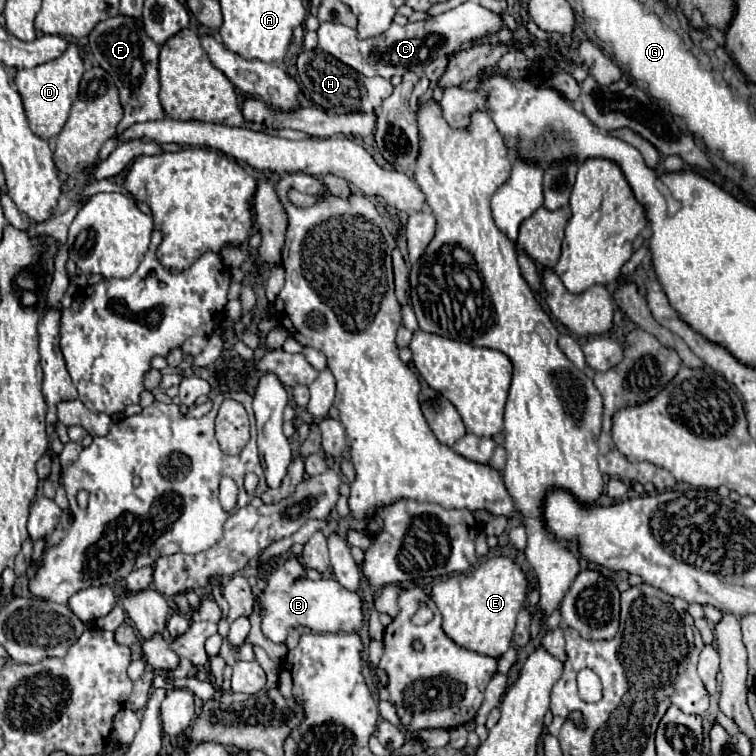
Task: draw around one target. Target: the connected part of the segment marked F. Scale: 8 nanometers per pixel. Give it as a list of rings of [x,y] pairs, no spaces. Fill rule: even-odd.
[[[116,16],[116,18],[104,20],[102,24],[96,24],[96,28],[88,36],[88,46],[96,62],[112,76],[120,92],[120,104],[124,108],[124,118],[120,120],[118,130],[116,130],[118,134],[114,134],[98,154],[98,160],[104,160],[120,144],[122,132],[128,130],[132,124],[164,118],[164,108],[158,98],[158,92],[160,92],[158,52],[160,48],[146,36],[142,28],[142,20],[128,18],[128,16]]]

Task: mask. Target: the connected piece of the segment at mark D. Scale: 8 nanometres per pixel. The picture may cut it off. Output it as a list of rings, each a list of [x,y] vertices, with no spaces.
[[[70,44],[70,48],[52,62],[40,64],[30,70],[26,70],[26,68],[18,70],[14,84],[22,96],[24,110],[26,110],[28,122],[30,122],[30,130],[36,136],[50,140],[62,130],[62,126],[66,124],[70,106],[78,96],[78,84],[82,80],[82,74],[84,74],[84,64],[82,64],[82,58],[78,56],[76,44]]]

